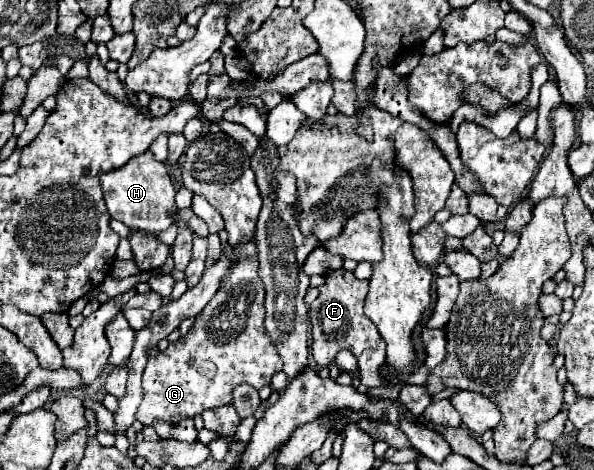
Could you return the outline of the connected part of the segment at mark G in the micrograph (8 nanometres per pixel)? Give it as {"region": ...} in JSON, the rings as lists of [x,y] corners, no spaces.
{"region":[[[240,258],[234,264],[232,272],[222,280],[216,296],[196,316],[190,332],[176,344],[170,344],[168,352],[160,352],[158,348],[150,350],[148,364],[142,376],[144,398],[136,412],[136,418],[144,426],[150,426],[154,418],[160,418],[164,422],[180,422],[182,418],[194,418],[208,408],[230,404],[234,386],[246,382],[258,390],[262,386],[270,386],[272,376],[282,370],[282,360],[264,330],[264,284],[258,278],[256,270],[258,258]]]}

